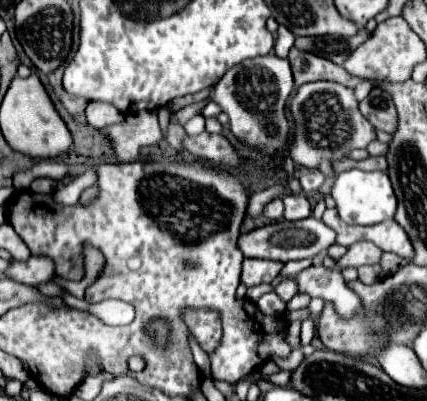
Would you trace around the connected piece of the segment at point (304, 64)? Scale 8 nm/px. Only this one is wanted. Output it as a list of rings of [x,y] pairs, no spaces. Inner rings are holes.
[[[292,48],[288,60],[292,66],[294,82],[298,86],[302,86],[306,82],[314,82],[314,80],[332,80],[332,82],[340,82],[348,88],[354,88],[358,82],[362,82],[360,78],[350,76],[342,66],[328,62],[326,58],[314,56],[310,52],[300,52],[300,50]]]

